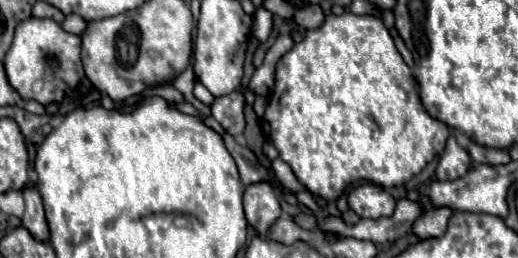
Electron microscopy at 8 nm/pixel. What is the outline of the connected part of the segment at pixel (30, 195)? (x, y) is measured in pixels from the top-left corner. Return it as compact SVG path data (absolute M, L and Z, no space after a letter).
M26 188L24 190L24 202L26 202L26 212L22 216L24 228L28 228L32 232L32 236L36 236L36 240L48 242L50 234L48 234L48 224L46 224L46 218L44 218L40 194L36 190Z

